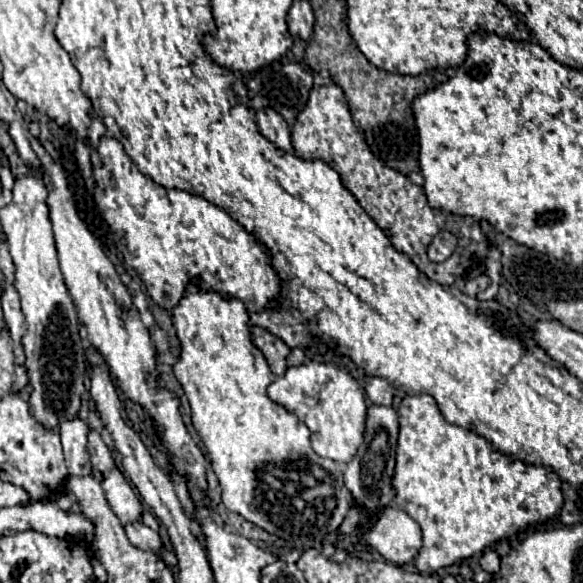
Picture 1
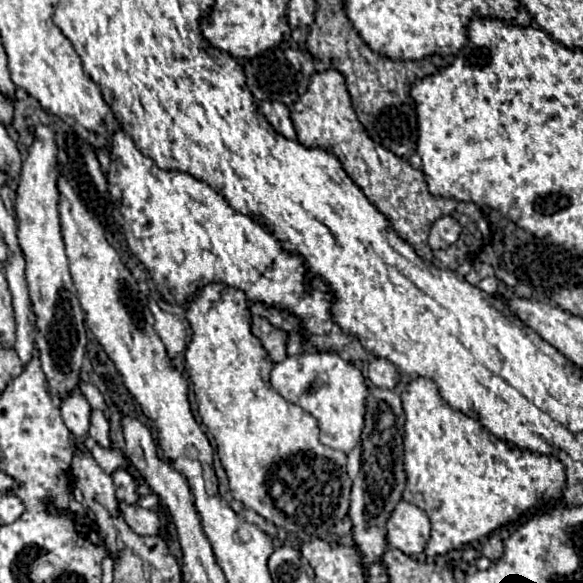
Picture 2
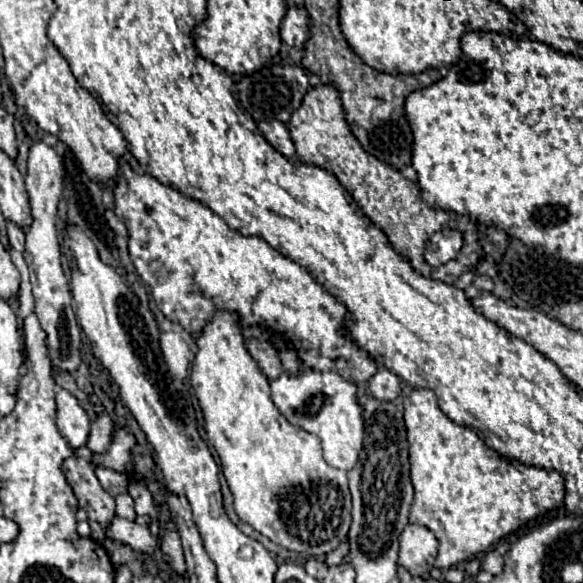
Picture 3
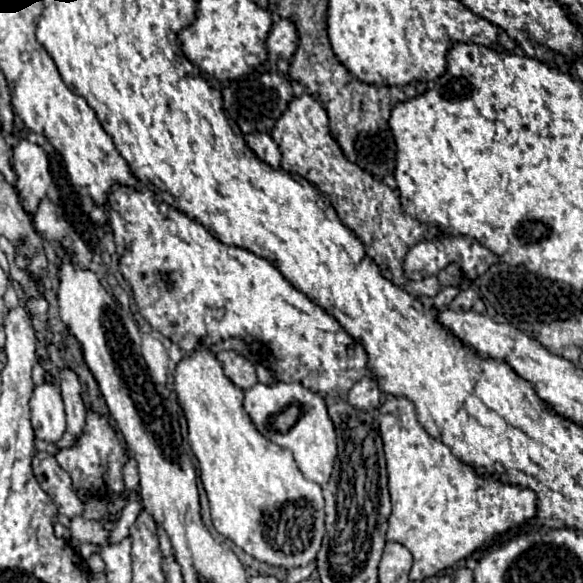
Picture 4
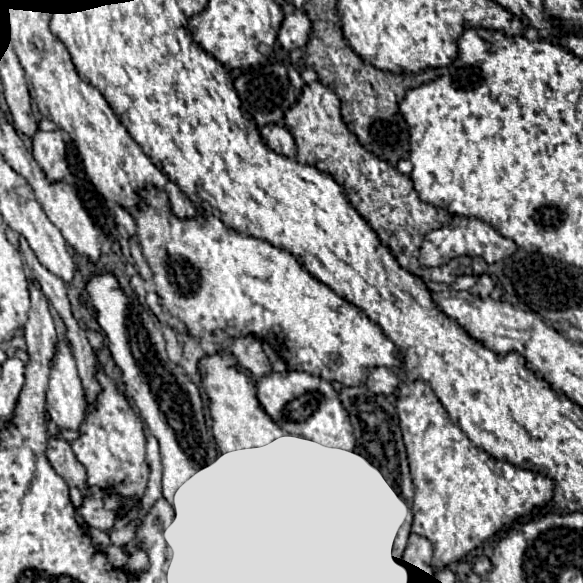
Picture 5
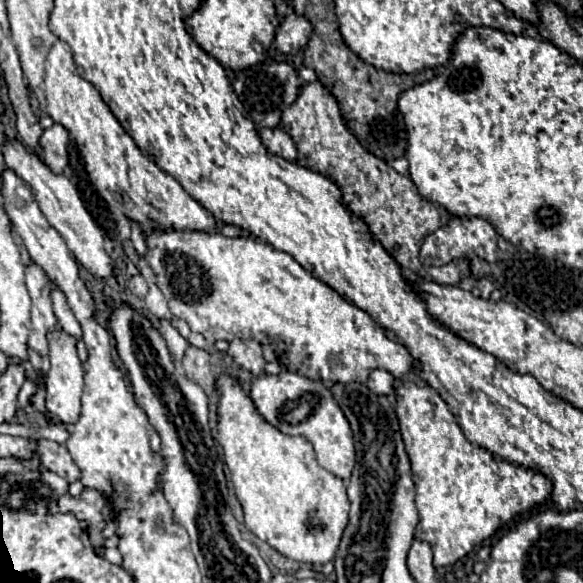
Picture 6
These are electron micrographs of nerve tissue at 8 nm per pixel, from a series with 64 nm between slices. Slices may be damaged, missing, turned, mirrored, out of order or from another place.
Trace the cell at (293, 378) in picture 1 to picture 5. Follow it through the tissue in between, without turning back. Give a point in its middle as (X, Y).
(302, 404)

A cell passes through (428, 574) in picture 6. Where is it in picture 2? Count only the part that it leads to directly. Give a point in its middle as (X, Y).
(408, 528)

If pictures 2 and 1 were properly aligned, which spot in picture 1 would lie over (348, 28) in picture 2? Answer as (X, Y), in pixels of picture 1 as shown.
(346, 42)

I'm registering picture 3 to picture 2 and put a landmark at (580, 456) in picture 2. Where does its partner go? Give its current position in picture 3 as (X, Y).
(582, 468)

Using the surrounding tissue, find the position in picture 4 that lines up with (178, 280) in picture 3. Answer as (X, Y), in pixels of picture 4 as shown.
(159, 285)

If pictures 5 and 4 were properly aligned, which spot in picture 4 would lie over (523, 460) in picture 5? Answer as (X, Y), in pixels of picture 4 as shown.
(504, 474)

